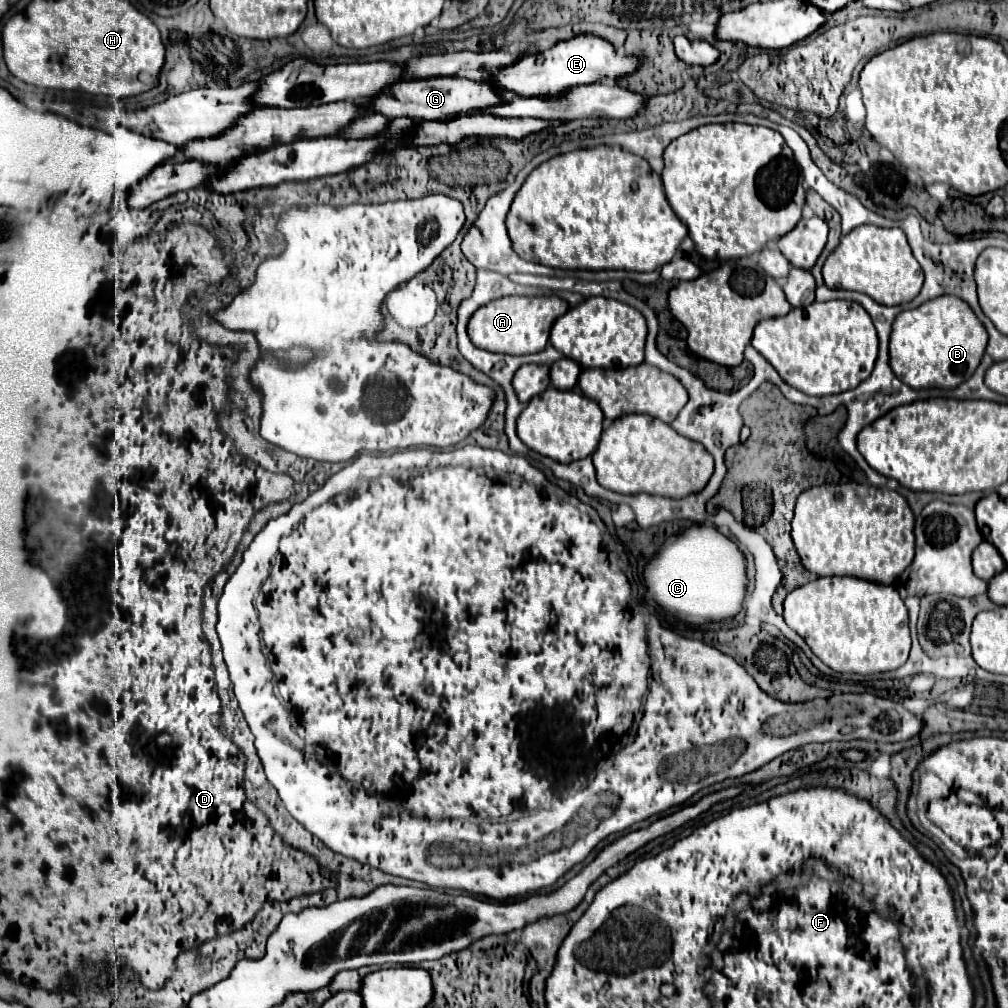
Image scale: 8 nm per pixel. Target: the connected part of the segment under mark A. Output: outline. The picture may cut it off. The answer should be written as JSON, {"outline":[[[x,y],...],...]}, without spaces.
{"outline":[[[501,297],[483,305],[469,319],[467,333],[475,347],[493,351],[493,353],[509,353],[509,355],[527,355],[539,353],[549,343],[549,331],[553,323],[565,315],[569,309],[567,301],[561,297]]]}

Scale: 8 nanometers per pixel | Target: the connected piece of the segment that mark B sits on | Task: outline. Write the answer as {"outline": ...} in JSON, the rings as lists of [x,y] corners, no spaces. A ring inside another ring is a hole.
{"outline":[[[939,295],[897,315],[889,343],[889,363],[893,373],[913,389],[955,389],[975,373],[985,347],[987,331],[977,315],[973,315],[973,309],[955,295]]]}

